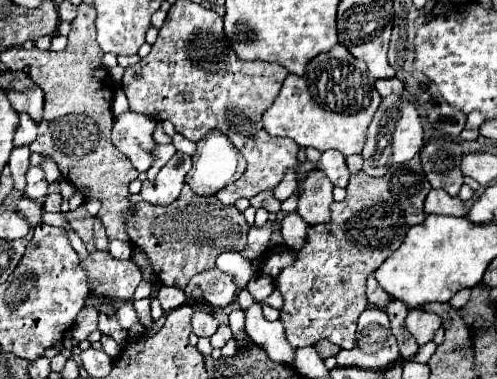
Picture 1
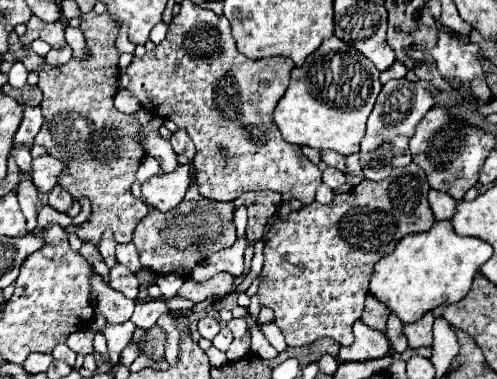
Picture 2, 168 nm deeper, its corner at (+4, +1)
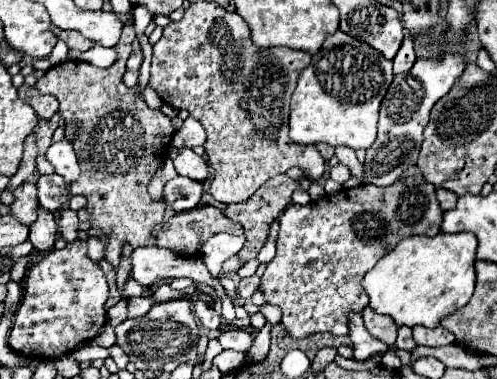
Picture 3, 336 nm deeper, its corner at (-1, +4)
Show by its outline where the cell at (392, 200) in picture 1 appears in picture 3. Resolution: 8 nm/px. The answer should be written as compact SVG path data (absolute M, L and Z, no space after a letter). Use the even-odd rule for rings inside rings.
M397 180L395 184L391 184L389 188L379 188L379 186L373 186L373 184L359 184L357 188L351 188L351 190L341 190L333 196L323 196L321 200L317 202L309 202L307 206L299 206L299 204L291 204L283 216L279 218L279 236L277 236L277 256L267 264L263 276L261 276L261 284L259 284L259 290L263 292L265 296L265 302L273 304L273 306L279 306L283 316L281 316L281 324L285 326L287 334L295 340L299 338L307 338L311 334L333 334L333 336L343 336L343 334L349 334L349 314L353 312L363 312L363 308L369 304L367 300L367 294L361 286L361 280L363 276L377 264L377 260L391 252L403 238L409 238L409 236L415 236L415 234L423 234L423 236L435 236L441 232L441 220L443 220L443 210L439 208L439 202L435 198L435 186L429 184L429 182L417 182L415 186L407 186L403 180Z

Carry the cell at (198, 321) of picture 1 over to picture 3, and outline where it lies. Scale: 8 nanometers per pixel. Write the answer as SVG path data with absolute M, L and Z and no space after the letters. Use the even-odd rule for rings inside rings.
M197 300L195 302L195 316L209 330L219 330L221 328L221 316L211 306L207 306L203 300Z

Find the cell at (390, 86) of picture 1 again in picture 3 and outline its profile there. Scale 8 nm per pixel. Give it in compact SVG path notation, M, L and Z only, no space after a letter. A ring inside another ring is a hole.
M405 32L405 40L393 60L393 72L401 74L401 72L409 72L411 66L415 64L415 52L413 52L413 40L409 36L409 32Z

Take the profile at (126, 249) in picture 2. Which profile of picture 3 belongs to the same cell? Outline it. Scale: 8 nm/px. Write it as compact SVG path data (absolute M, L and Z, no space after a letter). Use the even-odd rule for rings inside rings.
M143 246L135 248L131 254L131 274L141 286L155 286L159 280L169 280L175 276L185 276L195 282L209 284L217 290L217 296L223 300L227 294L219 282L219 278L211 278L209 270L205 268L201 258L183 258L167 252L165 248L157 246Z

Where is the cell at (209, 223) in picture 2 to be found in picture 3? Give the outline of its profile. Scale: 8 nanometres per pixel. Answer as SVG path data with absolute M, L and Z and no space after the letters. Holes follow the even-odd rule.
M201 204L193 210L175 214L173 218L169 218L167 222L159 224L157 228L153 228L153 238L157 240L157 246L171 250L177 256L183 258L195 258L201 252L201 246L215 234L219 232L229 232L229 234L243 234L241 224L237 224L235 220L229 220L223 212L223 208L219 206L209 206L209 204Z

